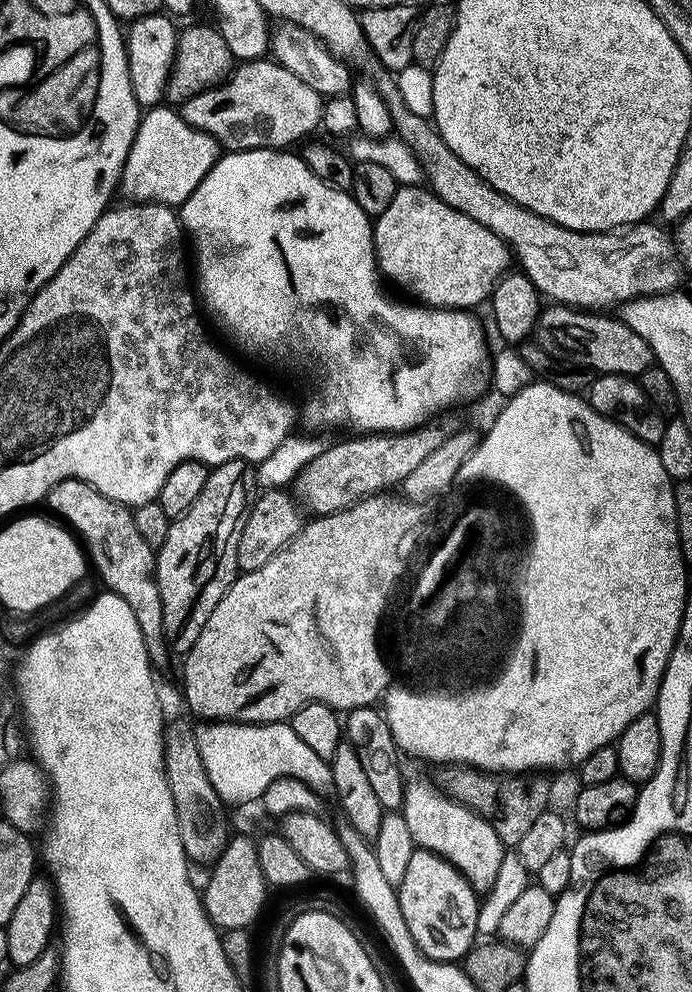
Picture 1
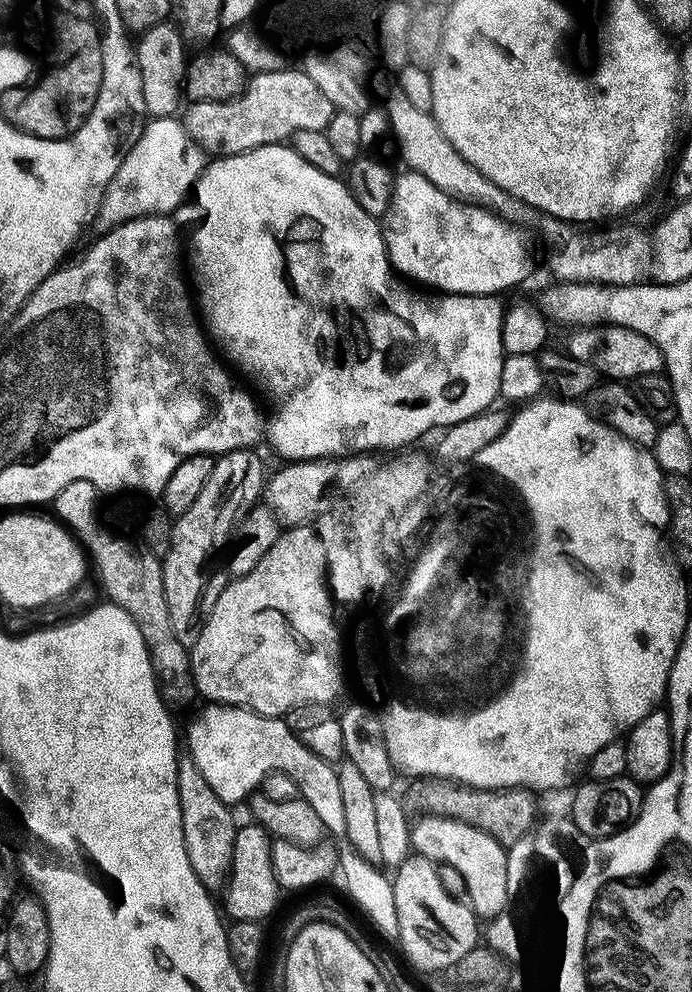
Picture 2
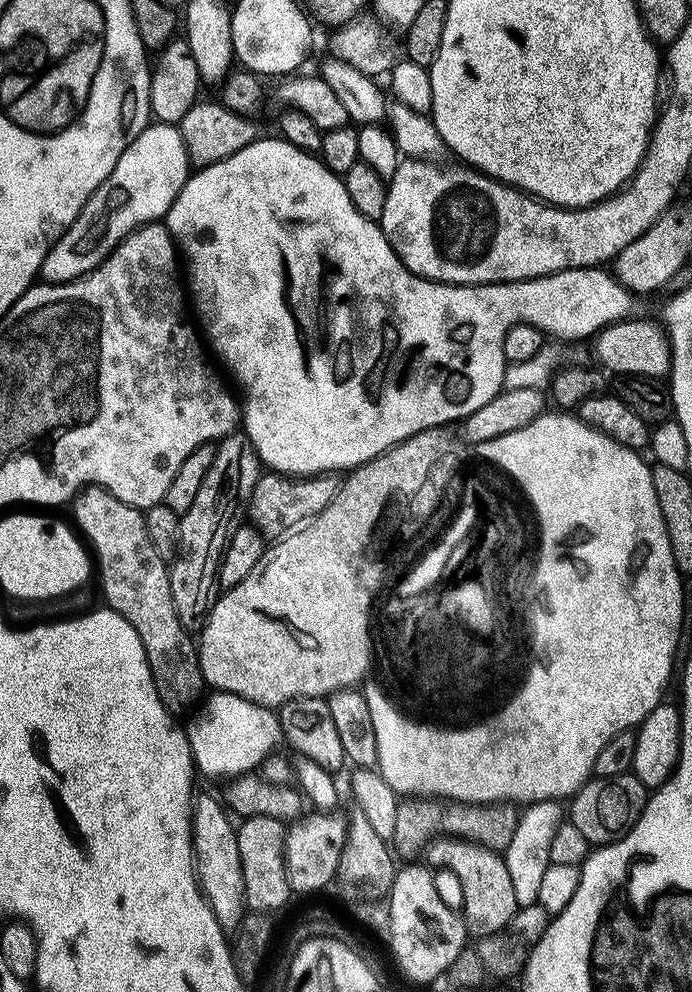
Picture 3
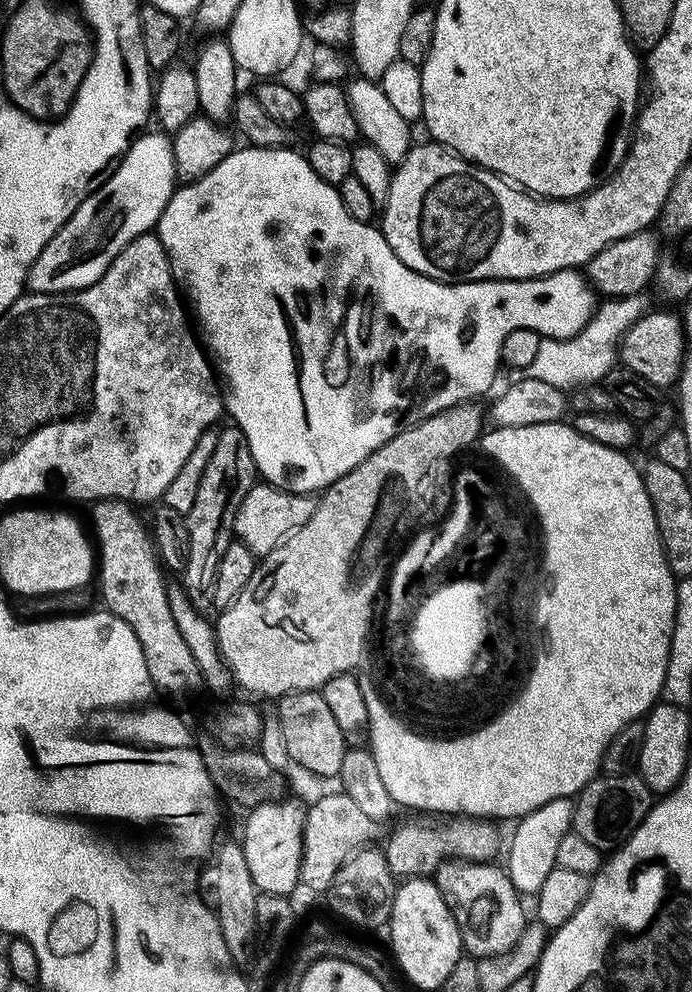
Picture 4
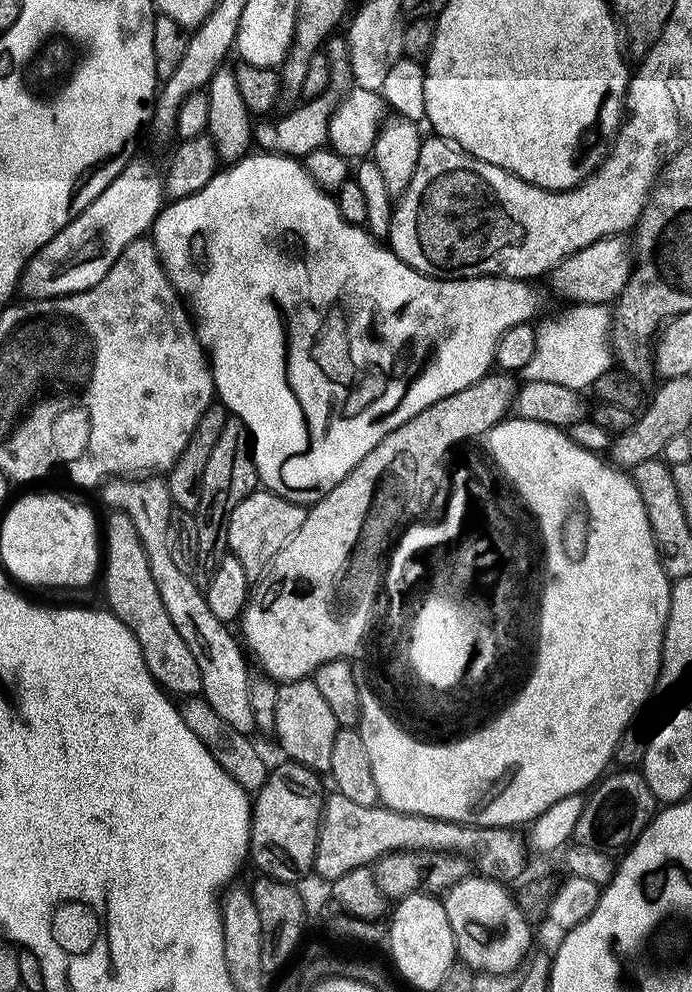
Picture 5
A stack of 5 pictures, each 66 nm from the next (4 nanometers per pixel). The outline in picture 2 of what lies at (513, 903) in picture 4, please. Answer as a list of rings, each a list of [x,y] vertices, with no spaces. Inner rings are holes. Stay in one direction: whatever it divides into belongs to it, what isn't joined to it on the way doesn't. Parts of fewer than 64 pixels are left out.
[[[421,816],[412,824],[412,852],[445,869],[453,868],[468,891],[467,903],[477,917],[491,918],[509,907],[510,893],[506,882],[508,853],[505,845],[494,842],[490,834],[454,818]]]

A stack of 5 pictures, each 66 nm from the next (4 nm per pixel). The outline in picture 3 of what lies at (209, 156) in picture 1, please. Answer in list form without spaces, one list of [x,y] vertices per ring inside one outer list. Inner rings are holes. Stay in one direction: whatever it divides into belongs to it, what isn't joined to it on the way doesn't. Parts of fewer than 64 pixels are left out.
[[[149,123],[138,138],[128,141],[114,170],[110,170],[102,186],[90,194],[78,218],[74,218],[71,226],[57,238],[55,246],[46,254],[45,265],[56,264],[55,283],[70,282],[98,268],[131,232],[143,224],[163,221],[189,175],[190,161],[179,127]]]

